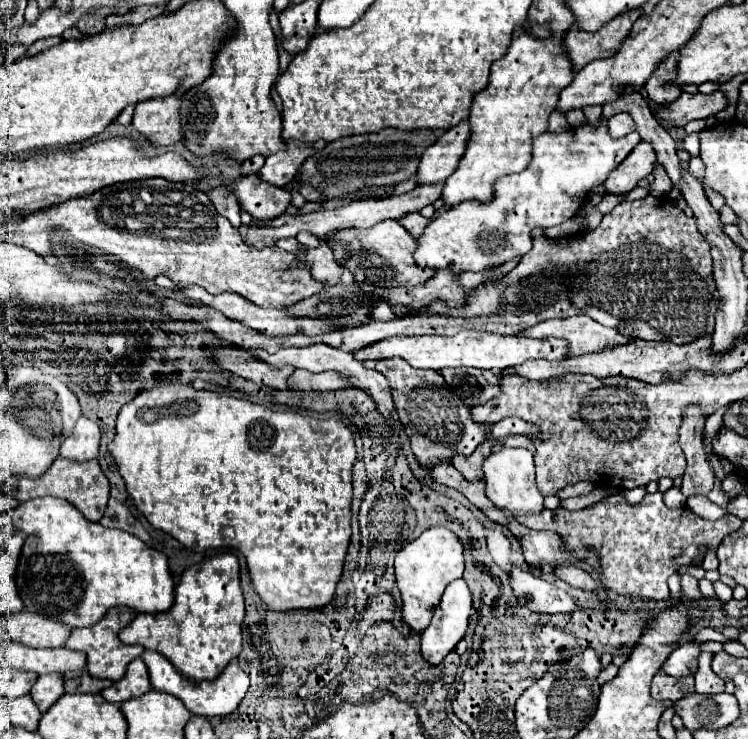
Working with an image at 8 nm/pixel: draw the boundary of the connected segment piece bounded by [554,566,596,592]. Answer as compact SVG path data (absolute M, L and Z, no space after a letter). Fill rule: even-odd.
M558 566L558 568L554 568L554 572L558 578L562 578L564 582L568 582L574 588L582 588L588 592L596 590L596 582L584 570L580 570L576 566Z

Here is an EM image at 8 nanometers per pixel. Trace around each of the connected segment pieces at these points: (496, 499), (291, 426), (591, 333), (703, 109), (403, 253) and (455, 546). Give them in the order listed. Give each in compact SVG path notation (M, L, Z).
M504 448L496 454L490 454L484 460L484 480L488 498L502 510L508 510L512 516L518 514L540 514L544 510L544 494L536 486L534 478L534 460L532 452L524 448Z
M170 384L170 386L156 386L150 390L142 390L132 402L122 406L116 420L116 438L108 448L118 464L120 476L126 482L126 490L134 500L134 506L146 516L146 520L154 528L168 532L180 544L196 552L204 552L206 548L238 550L248 560L248 570L256 594L270 610L278 612L288 612L296 608L312 610L326 606L332 600L336 584L342 576L344 558L350 544L350 502L352 502L350 482L352 482L352 466L358 458L352 432L342 420L316 419L313 416L300 416L296 412L274 412L250 400L220 396L218 392L210 390L194 390L188 384L186 386Z
M570 316L560 320L544 320L528 330L520 332L526 338L560 338L568 342L568 354L580 356L584 352L596 352L604 348L612 348L616 344L630 342L616 328L604 328L596 320L588 316Z
M716 90L712 94L688 94L682 92L678 100L668 102L668 104L658 104L656 106L656 118L666 124L666 126L686 126L690 120L696 118L708 118L710 114L718 114L720 110L724 110L728 104L726 96Z
M382 220L372 228L338 230L338 236L332 236L330 240L326 240L326 244L334 250L336 260L344 262L344 266L362 284L372 284L380 288L418 286L430 280L434 274L434 270L422 270L416 266L412 258L414 238L396 220Z
M444 526L424 530L414 542L406 544L394 560L396 584L402 594L402 620L414 630L422 632L440 602L444 588L464 574L464 544L462 540Z

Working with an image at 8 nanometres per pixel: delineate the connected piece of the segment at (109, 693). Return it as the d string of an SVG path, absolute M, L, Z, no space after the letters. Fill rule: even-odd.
M136 658L130 662L126 676L120 682L112 684L110 688L104 688L102 696L104 696L104 700L108 700L112 704L122 704L126 700L144 696L148 690L152 690L150 680L148 680L148 668L142 662L142 658Z

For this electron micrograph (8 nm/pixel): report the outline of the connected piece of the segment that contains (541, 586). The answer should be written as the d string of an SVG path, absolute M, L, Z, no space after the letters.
M514 568L510 578L512 578L512 590L518 602L530 608L532 612L570 614L580 608L578 602L568 592L556 588L554 584L544 582L542 578L536 578L530 572Z

